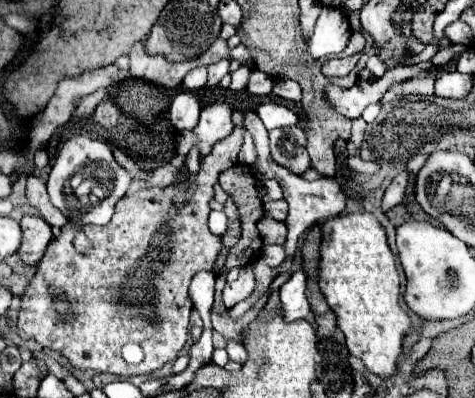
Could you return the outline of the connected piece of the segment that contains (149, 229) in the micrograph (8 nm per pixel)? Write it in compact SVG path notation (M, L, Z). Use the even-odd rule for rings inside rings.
M234 127L234 131L226 139L218 141L210 155L204 157L200 173L192 183L176 182L166 189L148 187L136 193L126 193L116 203L114 217L110 219L108 225L102 225L102 227L88 225L82 229L88 241L92 243L92 249L86 253L78 253L72 245L72 239L76 237L78 229L74 229L72 225L64 225L62 233L50 241L34 279L30 281L30 285L22 295L24 299L22 299L20 317L18 317L20 337L34 339L42 347L58 351L76 369L94 369L100 373L114 373L120 377L142 375L162 367L168 361L176 361L188 337L188 319L192 311L188 285L198 271L206 271L206 269L210 271L222 251L222 239L210 233L206 225L206 219L210 213L208 201L214 197L212 185L218 181L218 175L222 171L236 165L236 157L242 149L242 141L244 141L244 131L240 127ZM187 192L190 193L190 201L184 209L178 211L172 205L172 195ZM50 287L62 289L68 295L68 303L74 309L74 319L70 319L68 323L62 323L56 319L56 313L52 311L52 299L48 297ZM148 313L160 315L162 321L158 325L150 325L146 321Z

